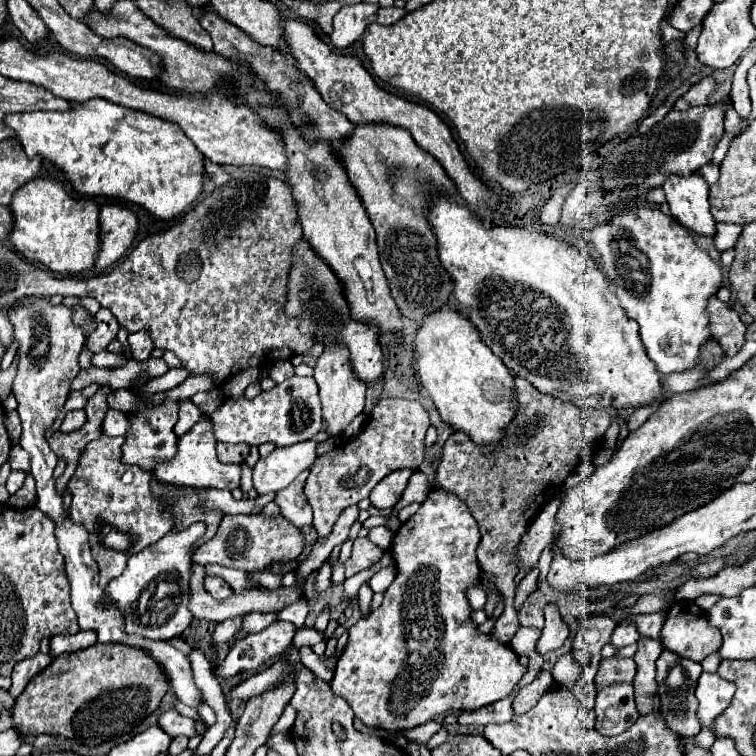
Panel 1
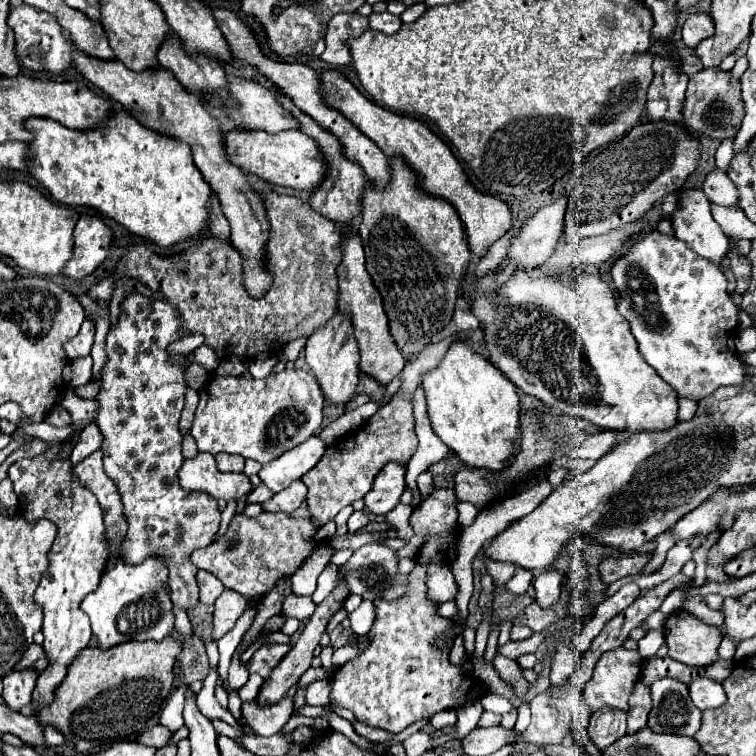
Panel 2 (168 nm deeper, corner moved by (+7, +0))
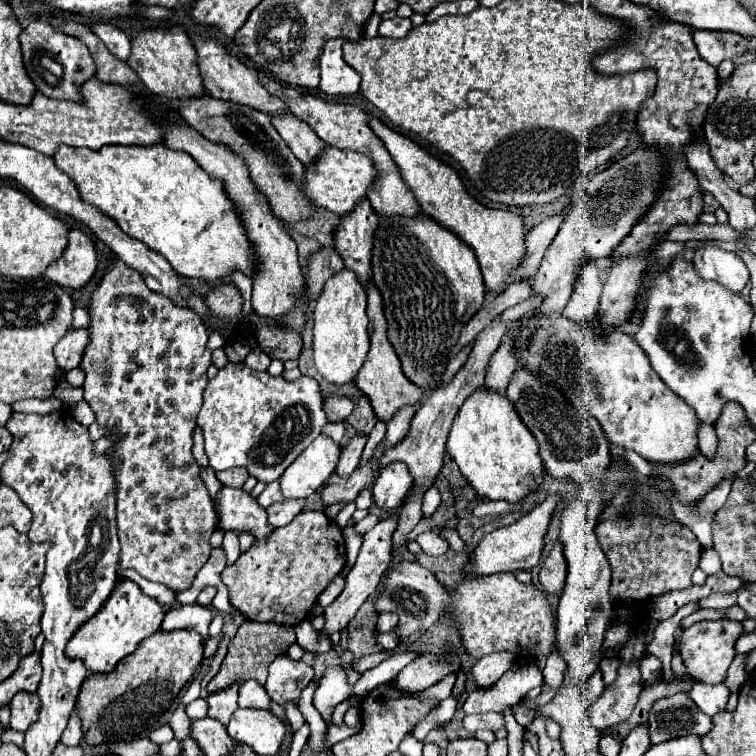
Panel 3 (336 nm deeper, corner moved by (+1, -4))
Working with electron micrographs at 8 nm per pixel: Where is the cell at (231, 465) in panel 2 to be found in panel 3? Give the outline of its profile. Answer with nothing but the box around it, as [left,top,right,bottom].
[217,467,249,487]

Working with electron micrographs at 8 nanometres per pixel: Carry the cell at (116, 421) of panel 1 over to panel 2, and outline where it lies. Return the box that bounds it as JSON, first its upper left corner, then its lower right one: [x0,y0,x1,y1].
[71,423,103,465]

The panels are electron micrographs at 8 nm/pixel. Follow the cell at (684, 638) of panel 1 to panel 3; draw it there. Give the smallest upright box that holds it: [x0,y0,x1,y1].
[679,619,743,683]

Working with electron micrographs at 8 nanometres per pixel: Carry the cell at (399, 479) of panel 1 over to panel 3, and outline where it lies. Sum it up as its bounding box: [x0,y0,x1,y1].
[371,463,411,513]

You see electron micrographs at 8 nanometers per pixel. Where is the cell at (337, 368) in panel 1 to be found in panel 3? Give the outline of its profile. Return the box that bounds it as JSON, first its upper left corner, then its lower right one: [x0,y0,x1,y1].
[313,269,369,385]

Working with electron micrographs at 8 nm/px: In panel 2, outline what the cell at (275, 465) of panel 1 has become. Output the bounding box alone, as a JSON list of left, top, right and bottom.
[259,435,327,493]

